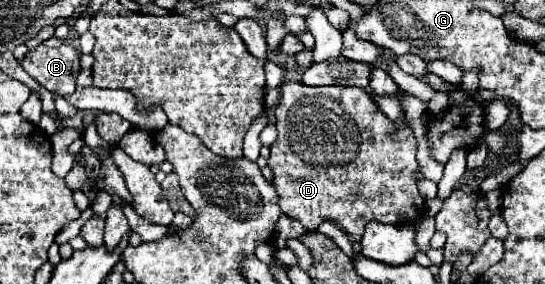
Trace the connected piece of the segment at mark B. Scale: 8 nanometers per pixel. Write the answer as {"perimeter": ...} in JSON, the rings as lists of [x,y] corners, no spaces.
{"perimeter":[[[39,45],[27,53],[21,61],[23,69],[37,79],[45,89],[57,95],[75,91],[75,79],[79,75],[79,53],[69,45],[45,47]]]}

